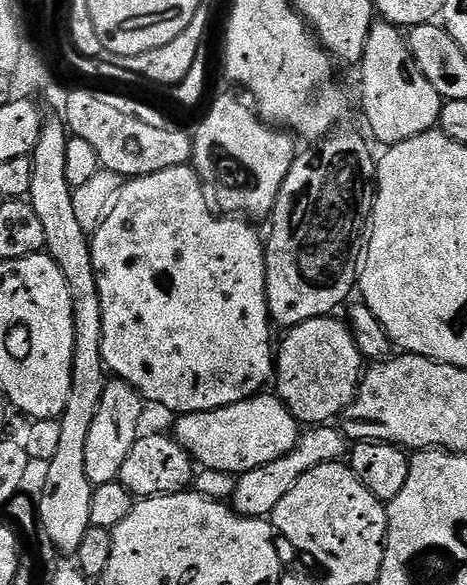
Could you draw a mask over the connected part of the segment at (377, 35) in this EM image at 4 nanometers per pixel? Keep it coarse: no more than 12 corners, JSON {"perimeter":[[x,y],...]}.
{"perimeter":[[375,21],[362,114],[389,148],[438,126],[444,100],[407,35]]}

